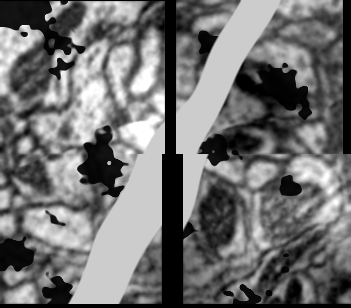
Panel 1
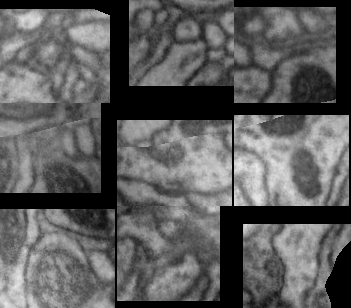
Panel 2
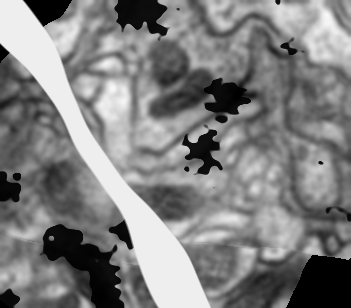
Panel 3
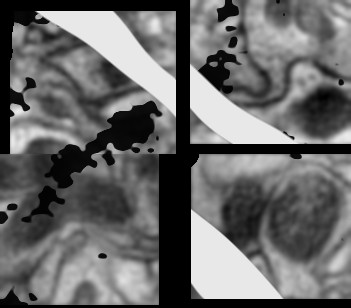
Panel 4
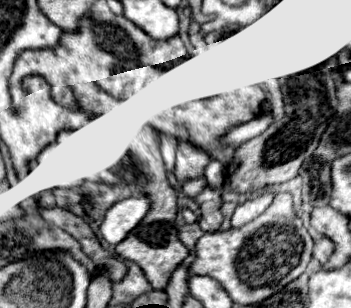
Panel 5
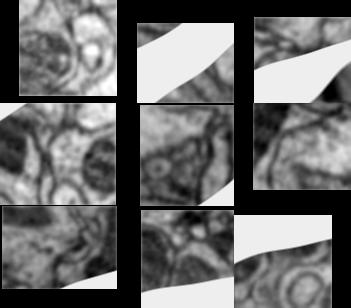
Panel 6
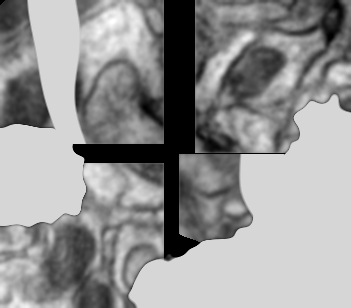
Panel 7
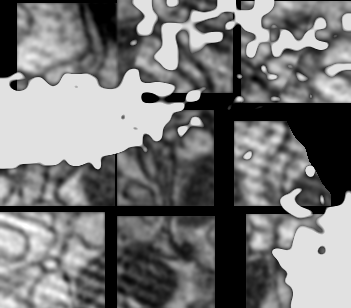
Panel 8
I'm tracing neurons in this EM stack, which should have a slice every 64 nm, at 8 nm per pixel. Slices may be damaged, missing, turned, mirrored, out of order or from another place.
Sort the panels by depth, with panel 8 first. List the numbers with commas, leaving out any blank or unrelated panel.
8, 7, 6, 5, 4, 3, 2, 1

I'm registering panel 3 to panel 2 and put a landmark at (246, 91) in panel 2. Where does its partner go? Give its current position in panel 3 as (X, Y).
(188, 27)

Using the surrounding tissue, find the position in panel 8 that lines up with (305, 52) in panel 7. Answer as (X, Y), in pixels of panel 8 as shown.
(216, 76)

